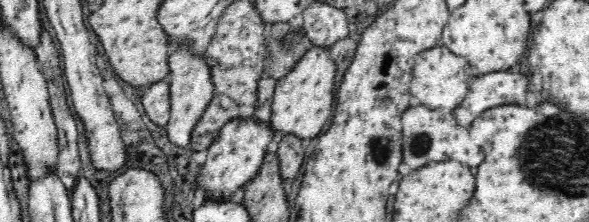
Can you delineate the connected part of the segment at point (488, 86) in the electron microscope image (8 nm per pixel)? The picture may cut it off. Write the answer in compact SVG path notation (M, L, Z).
M494 71L488 75L480 75L470 81L468 95L464 99L468 119L476 119L482 111L498 107L498 105L524 105L528 93L528 77L520 73Z

